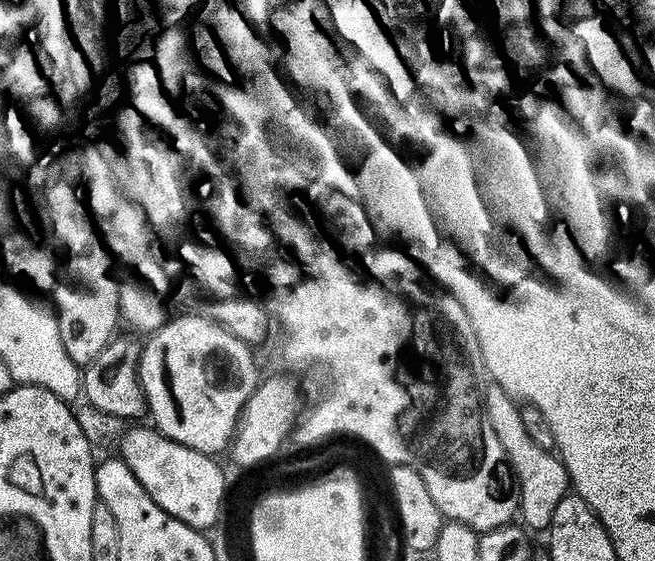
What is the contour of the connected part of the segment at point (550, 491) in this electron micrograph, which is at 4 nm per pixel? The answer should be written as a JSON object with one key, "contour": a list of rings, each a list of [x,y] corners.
{"contour":[[[492,382],[484,388],[484,413],[490,422],[490,430],[494,430],[498,442],[502,442],[502,450],[508,464],[512,467],[512,474],[516,477],[518,489],[518,516],[523,527],[551,529],[554,510],[562,498],[569,495],[570,481],[568,472],[564,469],[564,461],[555,451],[538,446],[526,426],[522,422],[520,404],[502,386]]]}

